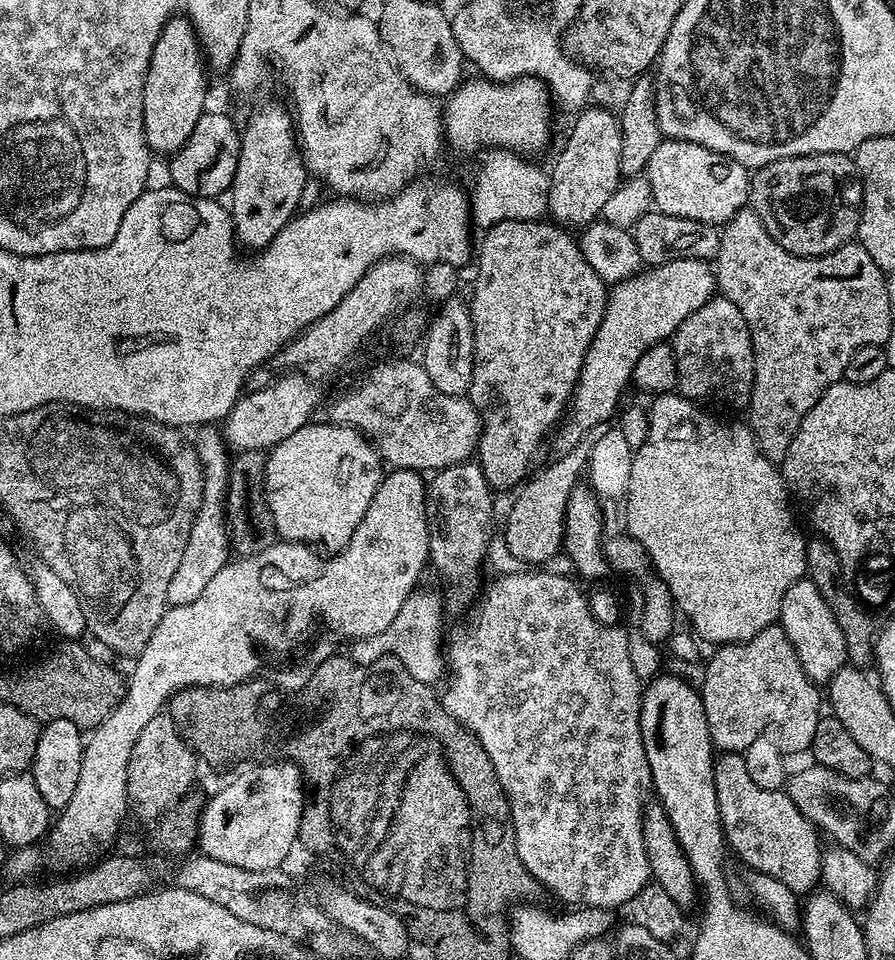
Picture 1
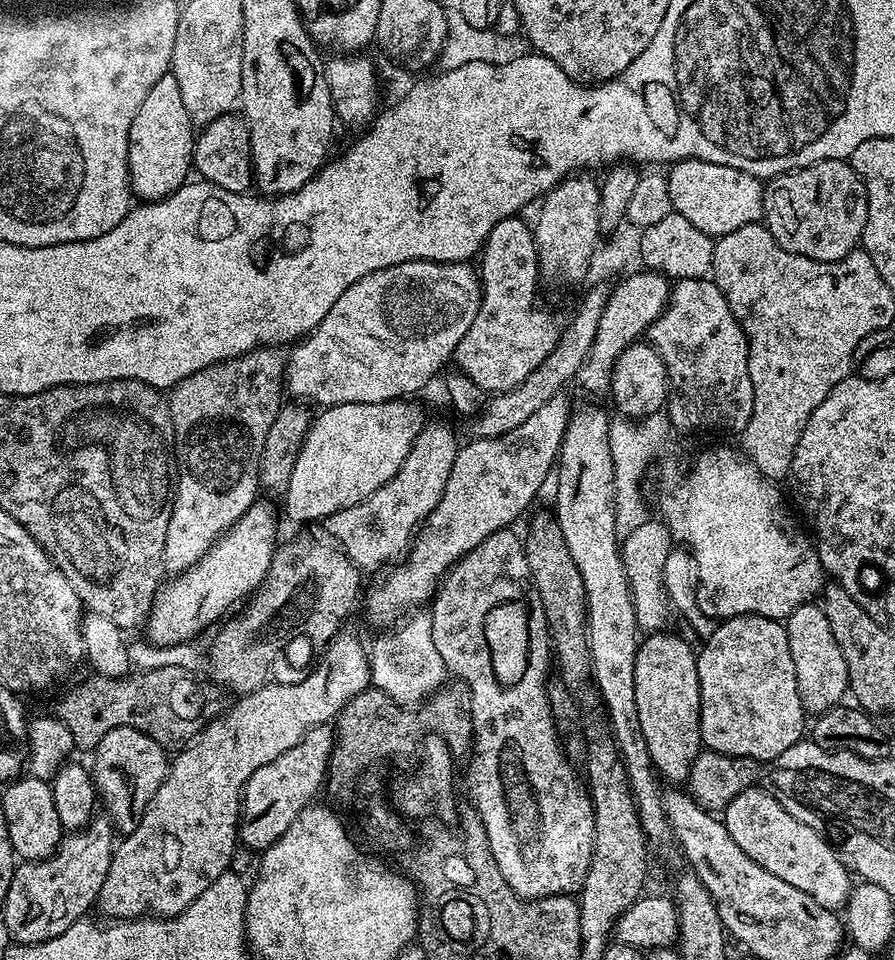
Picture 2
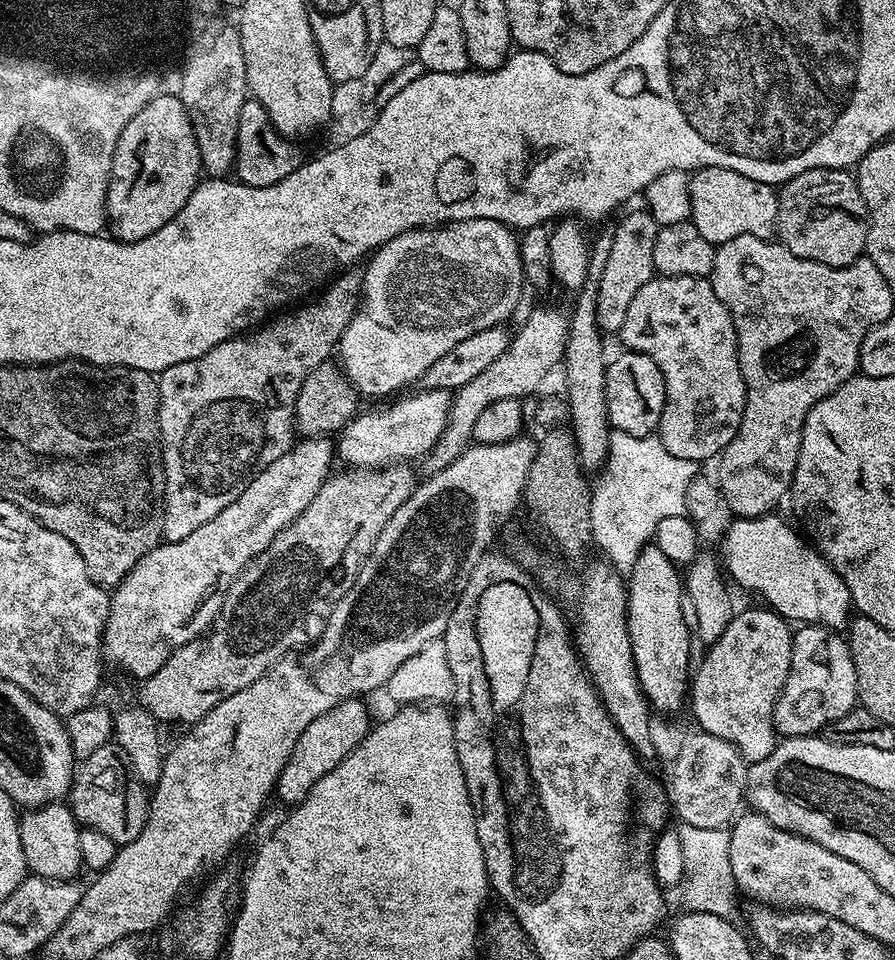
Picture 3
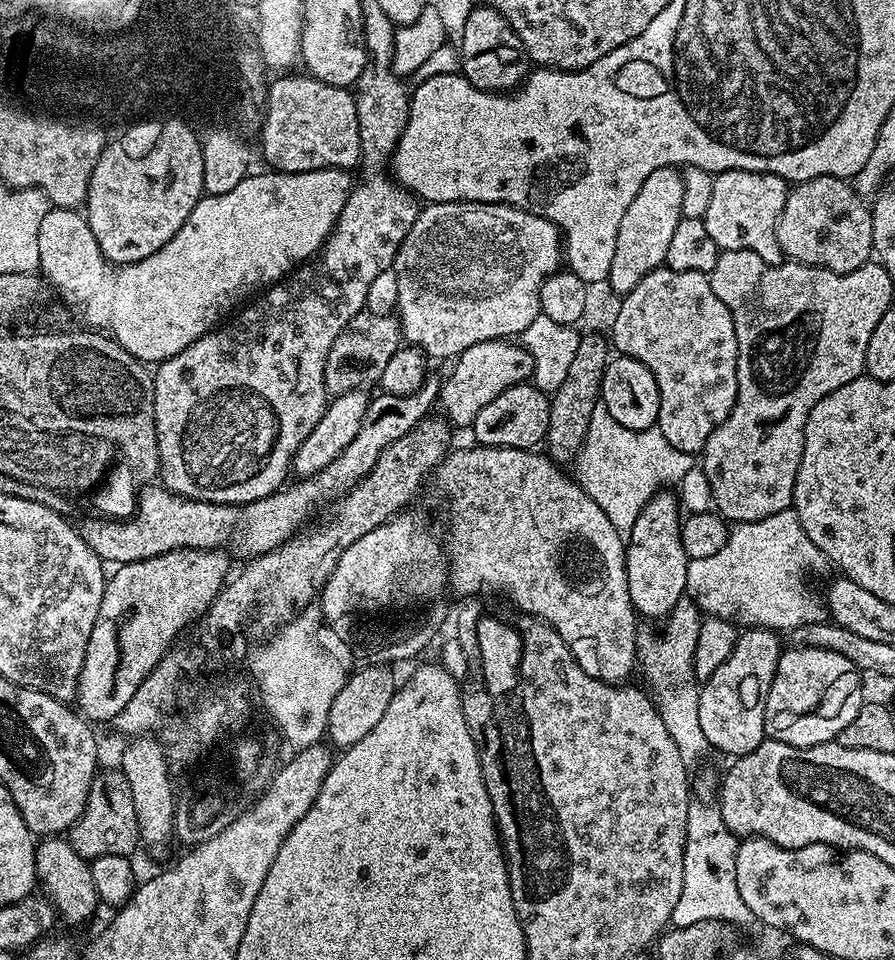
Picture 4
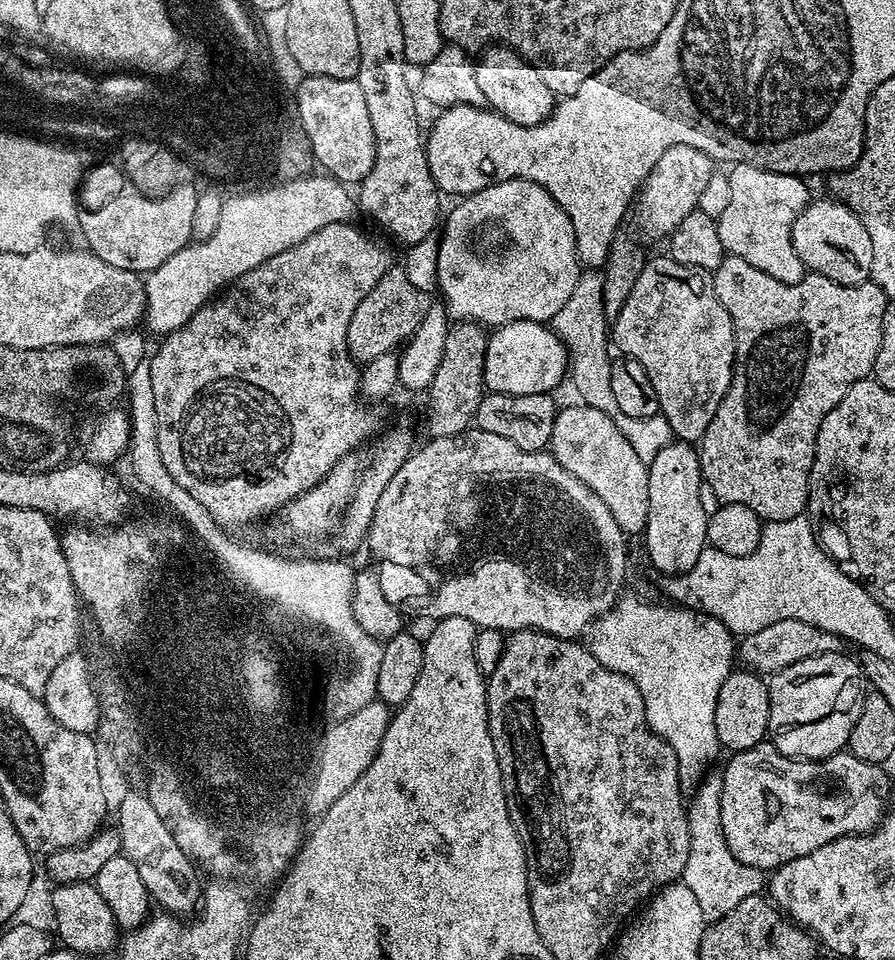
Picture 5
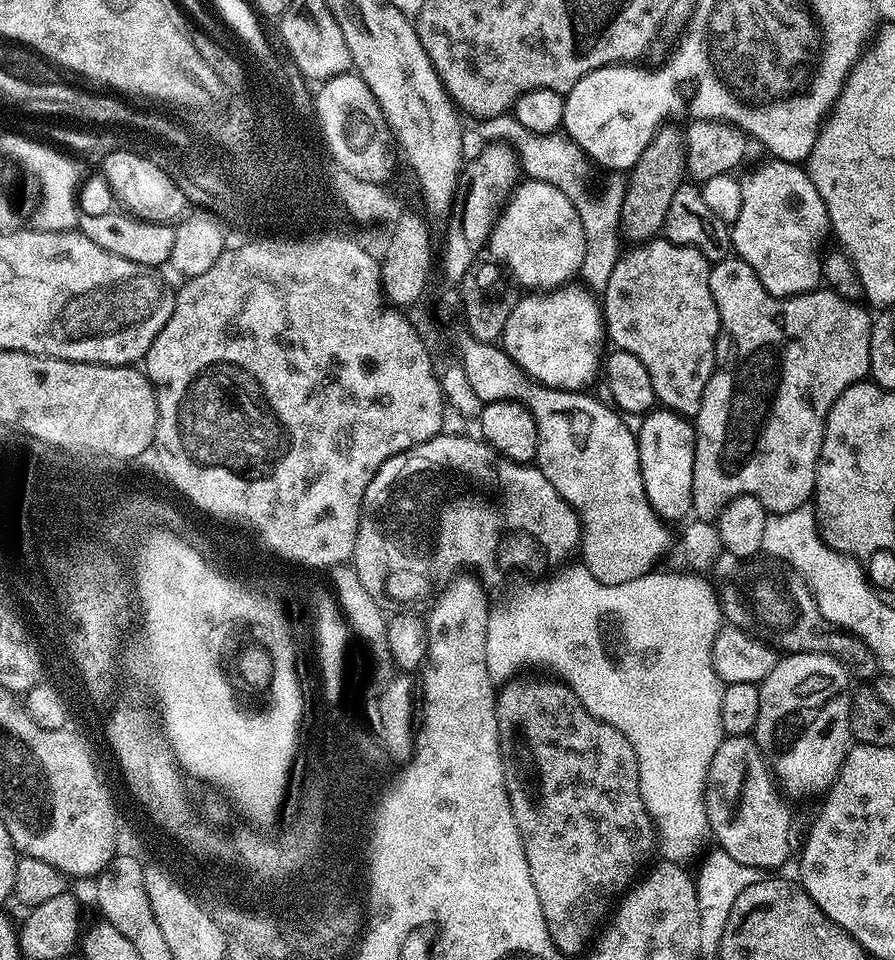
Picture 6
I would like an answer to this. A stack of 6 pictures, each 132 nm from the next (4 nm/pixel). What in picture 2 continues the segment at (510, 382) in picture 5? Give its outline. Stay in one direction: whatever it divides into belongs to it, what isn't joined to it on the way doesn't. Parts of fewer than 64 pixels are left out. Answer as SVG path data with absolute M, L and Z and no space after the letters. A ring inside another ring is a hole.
M411 399L387 400L386 402L346 402L325 407L320 417L311 421L308 433L304 435L304 445L298 454L298 462L294 462L294 470L288 479L288 487L283 493L284 504L288 507L288 516L292 520L323 521L335 512L353 508L360 504L378 486L386 486L394 474L398 474L398 466L406 462L406 454L410 454L410 446L418 438L418 434L426 423L424 412Z

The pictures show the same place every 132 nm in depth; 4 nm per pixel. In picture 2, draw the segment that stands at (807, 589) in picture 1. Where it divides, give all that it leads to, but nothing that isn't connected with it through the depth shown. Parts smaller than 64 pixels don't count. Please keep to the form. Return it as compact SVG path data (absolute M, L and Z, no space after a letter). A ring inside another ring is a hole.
M809 602L798 606L786 621L790 654L794 658L794 670L798 678L798 694L802 698L805 709L809 713L819 714L827 708L835 708L849 691L846 658L834 642L834 634L830 630L830 622L826 622L826 614L819 603Z

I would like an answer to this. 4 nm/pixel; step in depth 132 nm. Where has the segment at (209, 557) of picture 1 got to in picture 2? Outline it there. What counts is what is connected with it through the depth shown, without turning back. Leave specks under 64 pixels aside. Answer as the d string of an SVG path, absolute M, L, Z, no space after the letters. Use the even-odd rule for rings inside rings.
M269 346L267 348L256 348L232 360L221 360L218 364L212 364L206 370L195 372L190 378L178 382L171 389L167 397L170 418L174 426L174 438L176 446L174 449L174 464L178 469L178 475L174 480L174 495L172 497L172 513L170 514L170 526L166 528L166 550L164 551L164 571L168 574L179 574L188 568L193 568L208 552L209 547L216 543L228 529L235 526L240 518L247 512L247 508L258 500L258 489L260 488L260 459L262 458L262 446L266 446L266 434L270 431L270 422L276 420L282 407L282 399L286 392L284 382L284 370L286 367L286 356L279 347Z

